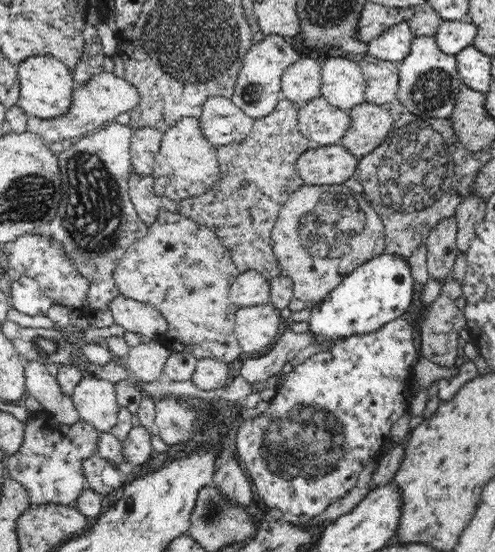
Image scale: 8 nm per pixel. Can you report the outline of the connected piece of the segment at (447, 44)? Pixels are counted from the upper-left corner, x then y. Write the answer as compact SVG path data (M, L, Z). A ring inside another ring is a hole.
M469 19L442 21L434 37L442 52L457 55L473 44L477 32L477 26Z

